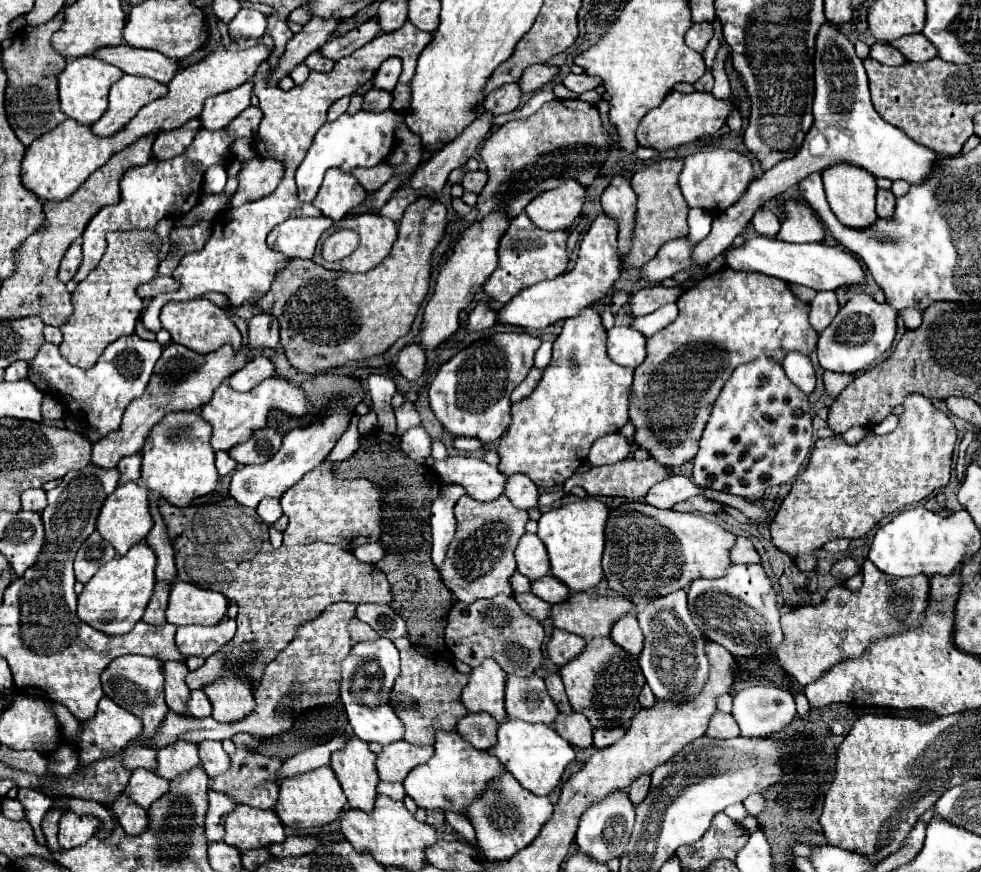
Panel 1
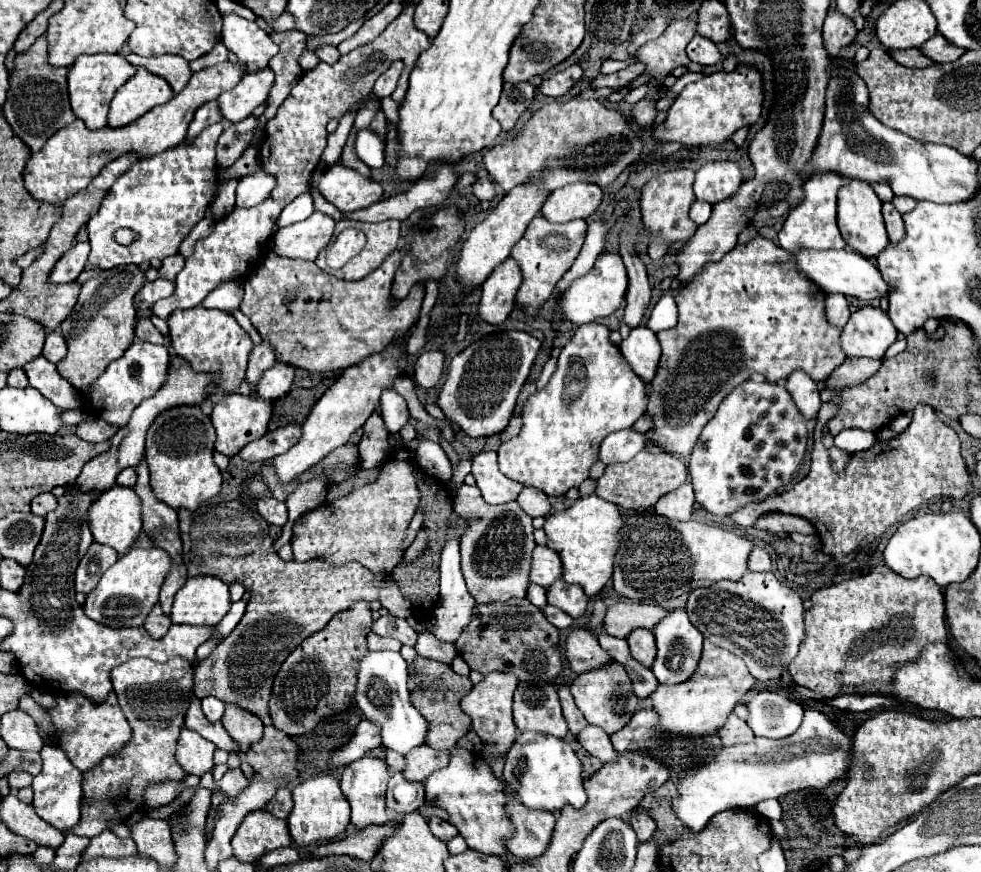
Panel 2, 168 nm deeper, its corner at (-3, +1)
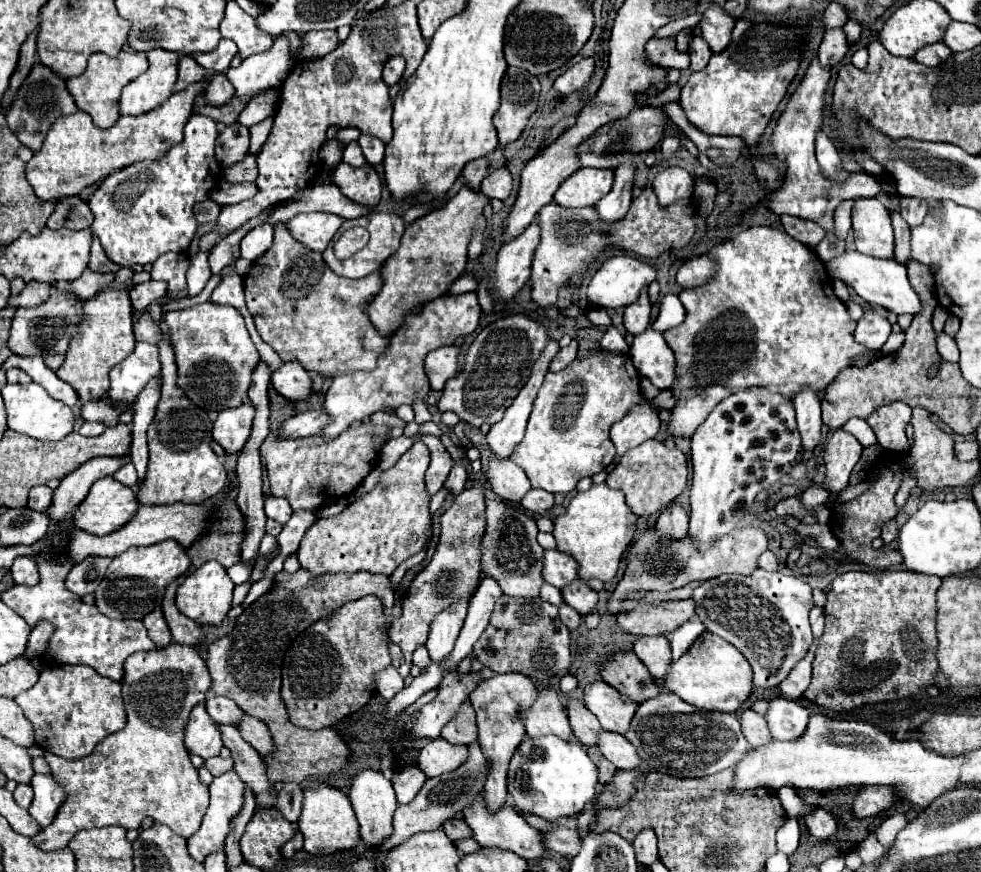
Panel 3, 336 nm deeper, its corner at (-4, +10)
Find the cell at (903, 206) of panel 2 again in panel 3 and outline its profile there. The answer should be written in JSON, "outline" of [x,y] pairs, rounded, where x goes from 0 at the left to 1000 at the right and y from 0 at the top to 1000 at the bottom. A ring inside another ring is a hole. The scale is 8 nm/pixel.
{"outline":[[[922,226],[917,233],[917,247],[930,263],[932,258],[940,258],[942,249],[946,244],[946,231],[942,228],[932,228],[932,226]]]}

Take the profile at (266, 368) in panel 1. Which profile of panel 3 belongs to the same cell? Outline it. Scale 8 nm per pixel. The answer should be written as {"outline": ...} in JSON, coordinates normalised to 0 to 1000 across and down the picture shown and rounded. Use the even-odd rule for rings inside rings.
{"outline":[[[304,414],[287,416],[287,421],[277,430],[277,442],[294,460],[310,460],[320,451],[318,435]]]}

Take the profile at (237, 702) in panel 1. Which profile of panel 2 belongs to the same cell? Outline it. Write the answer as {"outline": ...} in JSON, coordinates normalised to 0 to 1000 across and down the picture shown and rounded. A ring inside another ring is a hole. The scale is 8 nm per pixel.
{"outline":[[[229,807],[229,819],[225,823],[225,830],[233,839],[233,844],[240,851],[244,851],[246,860],[252,860],[268,844],[268,828],[262,826],[260,819],[246,814],[246,810]]]}

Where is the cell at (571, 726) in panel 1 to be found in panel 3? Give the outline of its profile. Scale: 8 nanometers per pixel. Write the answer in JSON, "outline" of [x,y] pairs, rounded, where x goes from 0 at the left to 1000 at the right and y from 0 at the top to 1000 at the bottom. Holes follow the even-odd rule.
{"outline":[[[614,838],[612,841],[612,864],[624,873],[630,882],[634,884],[646,884],[650,880],[654,880],[654,870],[650,868],[646,854],[636,845],[636,843],[630,843],[630,841],[622,841],[622,838]]]}

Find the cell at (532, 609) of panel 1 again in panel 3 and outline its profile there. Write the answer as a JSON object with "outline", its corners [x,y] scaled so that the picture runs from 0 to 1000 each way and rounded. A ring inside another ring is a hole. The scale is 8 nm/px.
{"outline":[[[571,694],[571,710],[573,710],[573,714],[577,714],[579,717],[579,721],[581,724],[585,724],[585,721],[589,721],[589,717],[591,717],[591,703],[589,701],[585,701],[581,694]]]}

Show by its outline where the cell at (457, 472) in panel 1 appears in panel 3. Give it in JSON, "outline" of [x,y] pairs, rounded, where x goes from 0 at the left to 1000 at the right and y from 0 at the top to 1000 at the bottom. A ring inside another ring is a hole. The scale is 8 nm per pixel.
{"outline":[[[504,522],[499,524],[495,549],[502,563],[520,577],[530,577],[532,570],[542,561],[536,542],[528,533],[522,529],[508,529]]]}

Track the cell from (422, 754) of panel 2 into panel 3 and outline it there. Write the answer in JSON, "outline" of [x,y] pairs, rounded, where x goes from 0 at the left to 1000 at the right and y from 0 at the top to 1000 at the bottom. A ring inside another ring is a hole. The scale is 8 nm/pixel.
{"outline":[[[442,847],[426,866],[426,880],[434,891],[446,891],[451,886],[467,882],[477,870],[475,854],[461,854],[457,850]]]}

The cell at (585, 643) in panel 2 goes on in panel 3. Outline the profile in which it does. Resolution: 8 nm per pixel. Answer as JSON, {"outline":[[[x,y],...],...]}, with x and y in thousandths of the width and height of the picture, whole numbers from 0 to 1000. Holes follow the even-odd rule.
{"outline":[[[630,749],[614,765],[614,779],[620,786],[626,786],[628,792],[638,797],[648,806],[656,806],[673,797],[669,779],[663,776],[659,763],[644,749]]]}

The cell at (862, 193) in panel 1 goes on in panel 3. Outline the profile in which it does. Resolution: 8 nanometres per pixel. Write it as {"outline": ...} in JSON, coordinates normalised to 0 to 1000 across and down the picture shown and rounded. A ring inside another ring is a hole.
{"outline":[[[875,228],[869,242],[873,288],[895,297],[911,297],[907,244],[895,228]]]}

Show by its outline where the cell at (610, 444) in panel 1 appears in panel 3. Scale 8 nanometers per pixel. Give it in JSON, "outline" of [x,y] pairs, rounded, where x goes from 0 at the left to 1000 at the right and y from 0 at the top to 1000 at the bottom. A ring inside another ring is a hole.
{"outline":[[[663,460],[646,464],[630,485],[624,487],[622,501],[628,510],[628,524],[634,524],[640,515],[665,503],[673,492],[671,469]]]}

